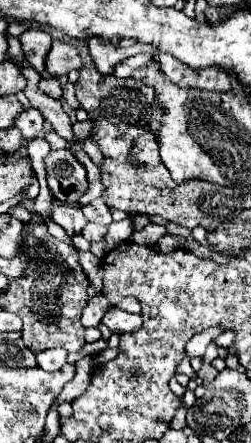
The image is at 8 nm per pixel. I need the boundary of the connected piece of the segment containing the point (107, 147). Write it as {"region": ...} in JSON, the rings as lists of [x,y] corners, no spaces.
{"region":[[[83,67],[79,73],[81,73],[81,77],[75,83],[75,93],[77,93],[77,99],[79,99],[81,107],[89,113],[91,121],[95,123],[91,137],[99,145],[101,153],[105,157],[111,157],[113,161],[123,161],[123,165],[131,165],[131,167],[137,167],[137,169],[147,169],[147,165],[143,165],[141,161],[131,159],[129,153],[135,147],[135,137],[139,137],[147,131],[155,137],[159,133],[159,121],[161,121],[163,109],[159,109],[159,105],[155,105],[155,91],[149,85],[143,85],[143,81],[131,81],[131,77],[119,79],[115,75],[103,75],[97,69],[87,69],[87,67]]]}

